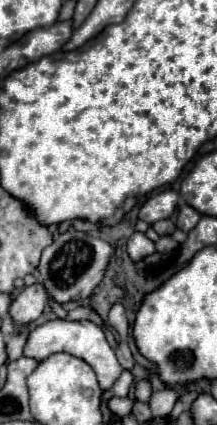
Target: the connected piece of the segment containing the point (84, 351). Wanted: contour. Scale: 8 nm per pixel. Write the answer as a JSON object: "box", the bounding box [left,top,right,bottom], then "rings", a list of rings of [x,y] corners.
{"box":[23,319,123,391],"rings":[[[53,319],[53,321],[47,321],[43,325],[33,327],[29,331],[29,337],[27,337],[23,355],[41,363],[41,361],[45,361],[47,357],[51,357],[55,353],[69,353],[69,355],[75,355],[75,357],[83,359],[87,365],[91,365],[91,369],[95,371],[97,381],[99,381],[99,385],[101,385],[103,391],[109,391],[115,385],[115,381],[119,379],[119,375],[123,373],[123,369],[117,363],[117,357],[113,353],[113,347],[105,339],[103,329],[99,325],[95,325],[93,321]]]}

